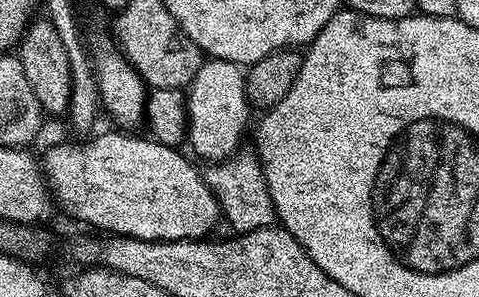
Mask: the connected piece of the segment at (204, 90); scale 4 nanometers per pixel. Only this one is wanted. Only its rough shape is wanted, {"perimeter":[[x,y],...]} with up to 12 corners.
{"perimeter":[[203,61],[188,87],[188,146],[207,163],[242,146],[246,80]]}

